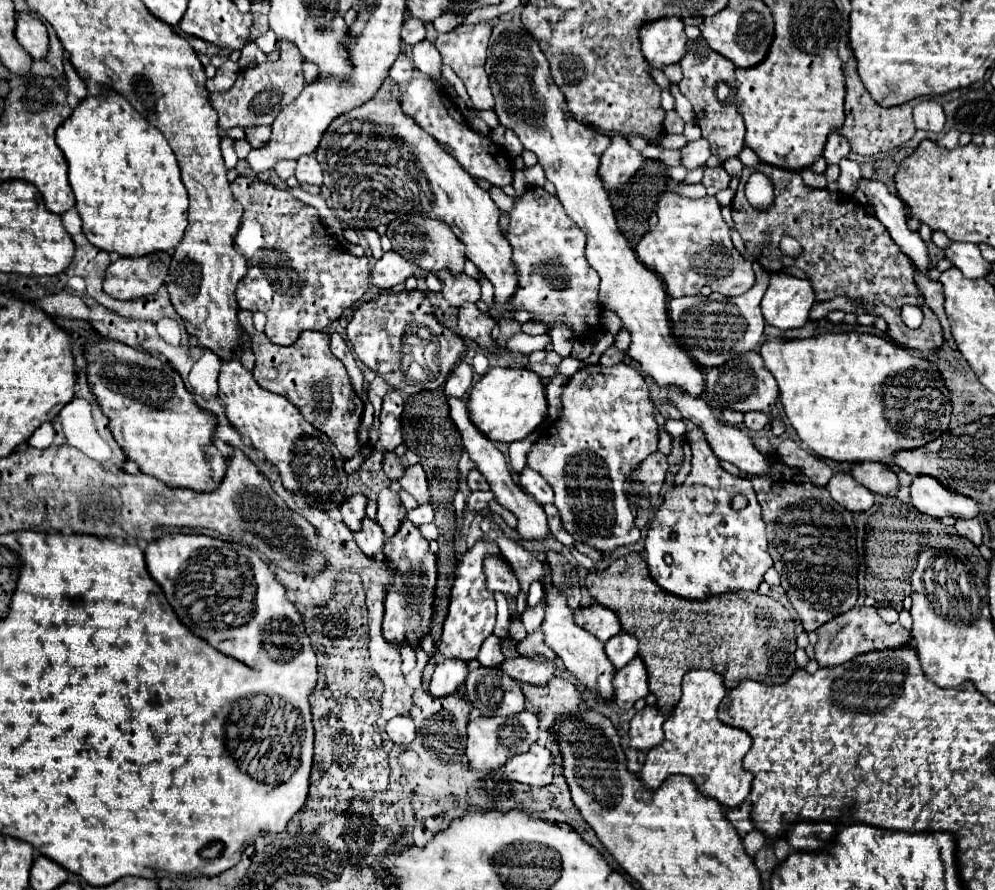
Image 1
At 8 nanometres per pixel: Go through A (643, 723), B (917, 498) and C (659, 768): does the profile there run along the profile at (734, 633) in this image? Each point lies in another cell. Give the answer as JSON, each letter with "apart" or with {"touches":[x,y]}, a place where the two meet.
{"A":{"touches":[660,709]},"B":"apart","C":{"touches":[693,669]}}

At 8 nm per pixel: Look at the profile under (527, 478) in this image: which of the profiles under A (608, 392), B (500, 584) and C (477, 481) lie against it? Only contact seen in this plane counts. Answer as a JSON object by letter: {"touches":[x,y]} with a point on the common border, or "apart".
{"A":{"touches":[544,479]},"B":"apart","C":"apart"}

